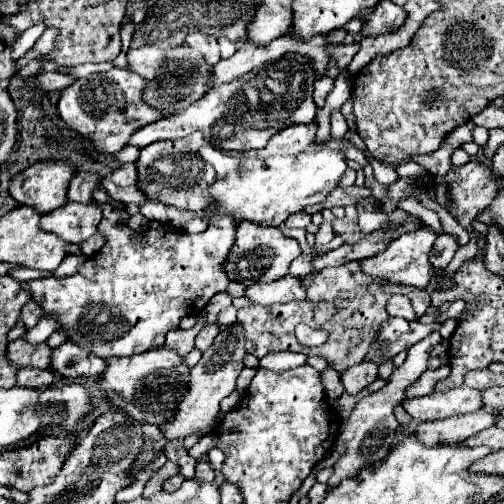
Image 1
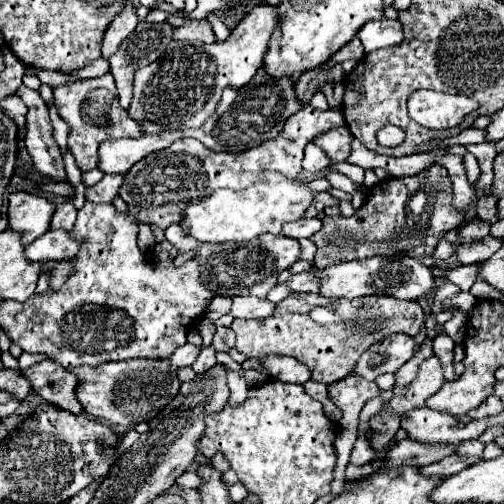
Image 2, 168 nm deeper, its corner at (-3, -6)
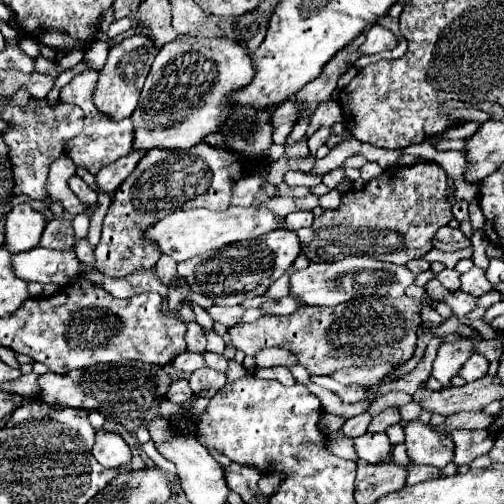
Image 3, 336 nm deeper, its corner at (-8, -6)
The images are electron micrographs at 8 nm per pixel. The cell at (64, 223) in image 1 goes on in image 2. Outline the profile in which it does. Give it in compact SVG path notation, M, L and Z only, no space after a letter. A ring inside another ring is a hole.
M47 231L37 237L31 245L25 247L27 261L31 263L47 263L47 261L65 261L73 259L79 251L81 243L71 239L67 231Z

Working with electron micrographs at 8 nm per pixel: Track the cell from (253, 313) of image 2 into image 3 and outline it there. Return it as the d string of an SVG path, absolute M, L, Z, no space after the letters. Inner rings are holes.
M214 305L208 309L212 321L218 321L218 323L224 323L226 327L232 327L236 325L242 315L244 315L244 307L242 305L234 305L234 307L220 307L220 305Z

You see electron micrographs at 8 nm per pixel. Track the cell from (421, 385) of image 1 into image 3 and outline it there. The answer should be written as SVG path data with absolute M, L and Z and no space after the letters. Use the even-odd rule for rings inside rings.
M475 353L466 361L458 375L464 378L466 382L472 382L484 377L488 372L488 368L488 360L481 354Z

